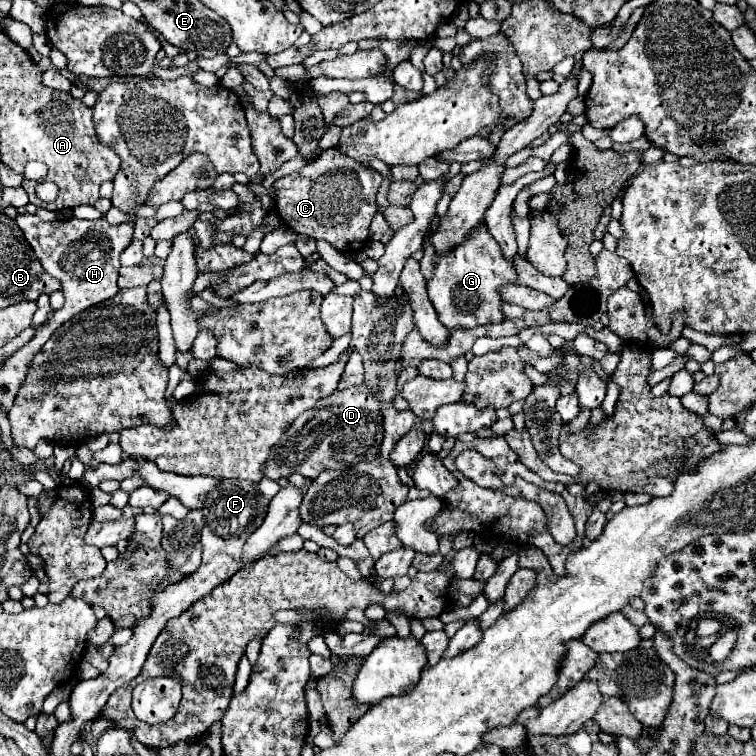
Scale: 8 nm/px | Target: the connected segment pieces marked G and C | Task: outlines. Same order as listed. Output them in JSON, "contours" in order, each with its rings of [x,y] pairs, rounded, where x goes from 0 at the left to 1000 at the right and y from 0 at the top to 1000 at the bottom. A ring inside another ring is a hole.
{"contours":[[[[640,296],[627,299],[606,323],[606,328],[598,328],[590,339],[574,336],[571,352],[571,368],[563,373],[563,381],[579,421],[590,434],[624,434],[667,423],[661,413],[664,394],[659,392],[659,378],[680,373],[683,360],[677,357],[677,349],[664,339],[661,323],[651,315],[651,310],[646,310]]],[[[437,196],[399,225],[362,241],[368,251],[368,283],[392,310],[431,317],[450,333],[471,336],[481,328],[489,291],[500,278],[497,254],[503,241],[505,233],[497,225]]]]}

